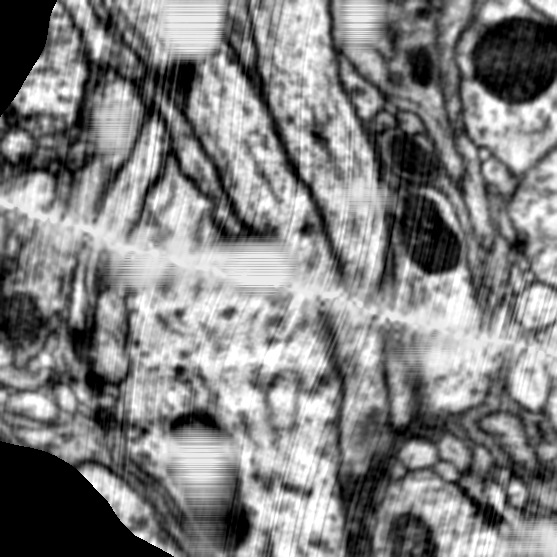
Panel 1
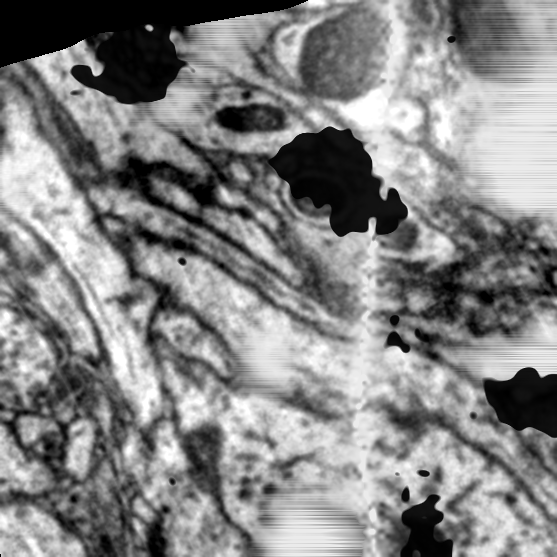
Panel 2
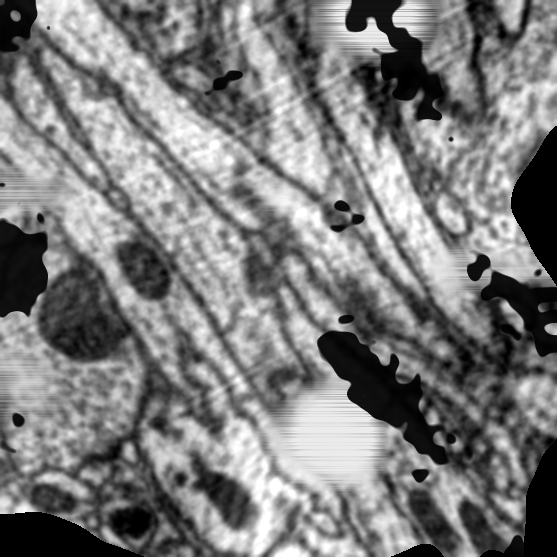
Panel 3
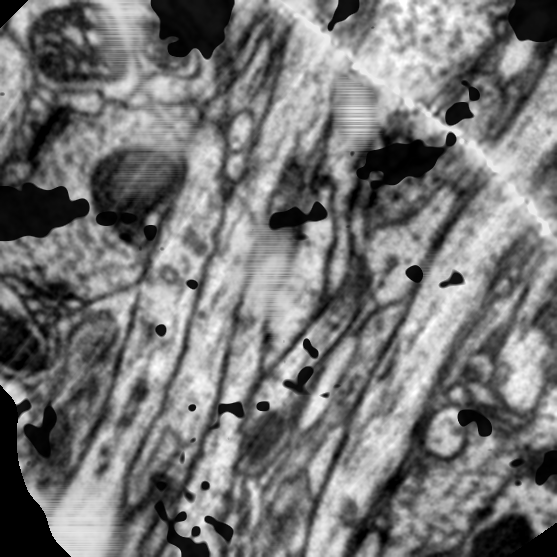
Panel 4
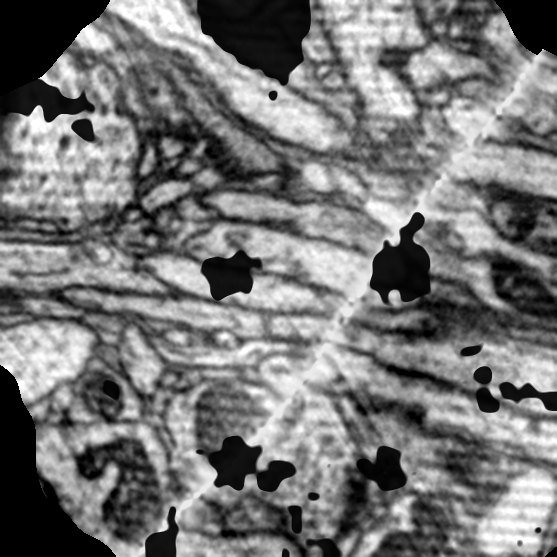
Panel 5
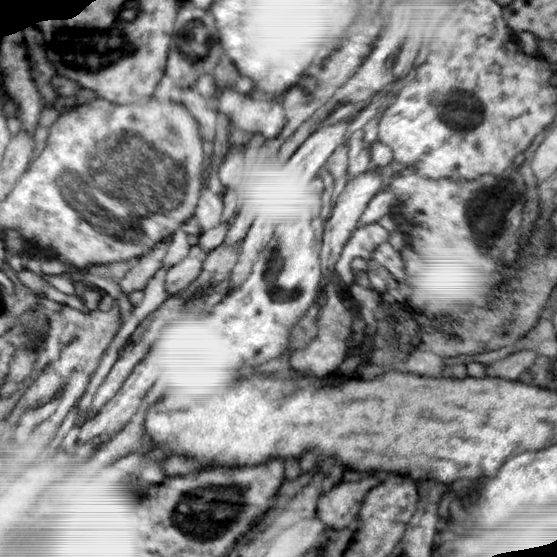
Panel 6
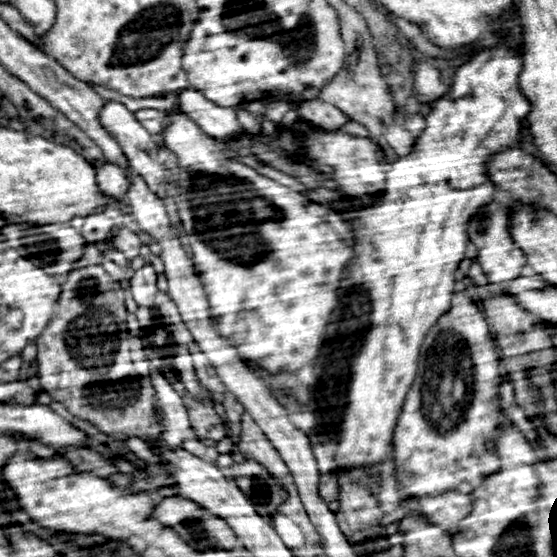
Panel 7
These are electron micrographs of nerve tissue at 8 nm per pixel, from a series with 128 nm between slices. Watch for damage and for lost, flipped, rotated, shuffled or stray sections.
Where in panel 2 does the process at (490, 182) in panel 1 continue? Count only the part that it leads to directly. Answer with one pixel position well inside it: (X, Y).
(407, 116)

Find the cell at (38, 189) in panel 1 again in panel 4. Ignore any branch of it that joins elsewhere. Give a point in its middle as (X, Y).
(167, 91)

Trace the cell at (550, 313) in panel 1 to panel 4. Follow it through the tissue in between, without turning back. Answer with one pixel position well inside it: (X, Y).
(444, 429)

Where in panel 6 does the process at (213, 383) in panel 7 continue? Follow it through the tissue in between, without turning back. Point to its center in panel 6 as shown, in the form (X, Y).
(180, 275)

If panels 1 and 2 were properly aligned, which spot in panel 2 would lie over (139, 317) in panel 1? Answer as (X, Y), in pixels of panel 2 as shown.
(207, 493)

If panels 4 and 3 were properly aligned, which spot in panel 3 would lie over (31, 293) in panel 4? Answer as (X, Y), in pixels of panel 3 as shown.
(106, 465)

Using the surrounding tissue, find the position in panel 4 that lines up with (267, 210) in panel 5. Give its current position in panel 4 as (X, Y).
(365, 239)

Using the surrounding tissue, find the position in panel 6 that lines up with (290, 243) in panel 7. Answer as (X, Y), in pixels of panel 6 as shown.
(284, 304)

